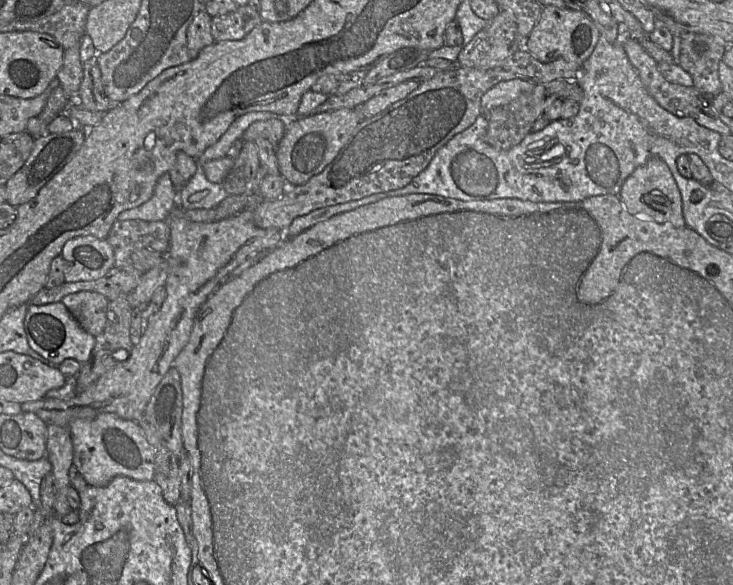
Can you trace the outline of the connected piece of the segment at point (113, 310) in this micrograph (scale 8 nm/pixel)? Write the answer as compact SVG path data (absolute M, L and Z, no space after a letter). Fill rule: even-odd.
M128 295L109 301L106 327L95 337L90 359L81 364L76 375L76 393L85 391L113 366L128 359L133 348L130 339L131 313Z

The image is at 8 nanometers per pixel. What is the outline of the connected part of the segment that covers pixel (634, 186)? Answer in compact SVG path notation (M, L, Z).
M658 157L650 158L631 173L621 187L619 198L632 215L658 223L670 223L677 228L686 226L678 186L667 164Z

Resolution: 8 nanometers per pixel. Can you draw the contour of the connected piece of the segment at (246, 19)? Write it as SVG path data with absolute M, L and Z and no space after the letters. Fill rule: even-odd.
M242 5L234 12L212 17L211 33L215 42L241 40L262 22L258 10Z

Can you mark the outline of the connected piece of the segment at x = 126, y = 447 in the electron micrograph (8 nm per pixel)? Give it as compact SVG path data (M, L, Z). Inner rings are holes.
M102 413L93 420L75 419L68 429L73 444L73 466L89 486L105 487L117 476L137 481L154 479L155 452L137 422Z

